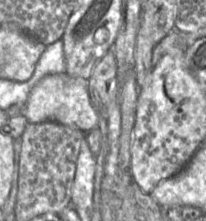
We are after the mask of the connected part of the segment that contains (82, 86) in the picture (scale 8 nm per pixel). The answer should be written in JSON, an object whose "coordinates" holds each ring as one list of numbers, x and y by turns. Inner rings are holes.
{"coordinates":[[66,73,50,74,42,78,30,91,25,103,24,116,29,123,57,122,83,132,98,128,100,116,92,105,88,82]]}

